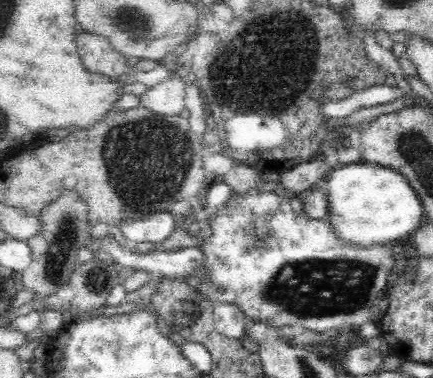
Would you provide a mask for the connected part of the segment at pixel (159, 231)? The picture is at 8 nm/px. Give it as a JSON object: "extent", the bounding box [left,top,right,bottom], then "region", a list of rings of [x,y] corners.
{"extent":[119,213,174,245],"region":[[[154,213],[142,220],[124,221],[119,226],[130,245],[164,242],[174,227],[173,217],[161,213]]]}

